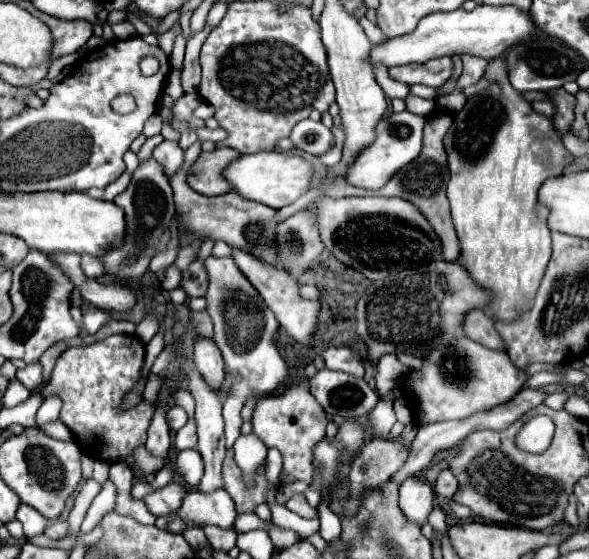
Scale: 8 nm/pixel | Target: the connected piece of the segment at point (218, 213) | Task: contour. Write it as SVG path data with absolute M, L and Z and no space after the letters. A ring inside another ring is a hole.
M200 142L192 144L184 152L184 164L182 164L180 172L176 172L176 176L170 178L170 184L172 184L172 190L174 190L174 202L176 202L176 208L180 212L182 226L188 232L194 232L198 238L224 240L232 248L244 250L244 252L256 256L258 260L262 260L270 266L276 266L276 252L278 252L276 210L268 208L266 204L256 204L254 200L244 200L244 196L240 196L236 192L228 192L228 194L222 194L222 196L208 198L208 196L202 196L198 192L194 192L192 188L188 188L188 184L184 180L184 172L188 172L188 164L192 164L198 156L200 156ZM248 224L250 224L250 238L248 238Z

